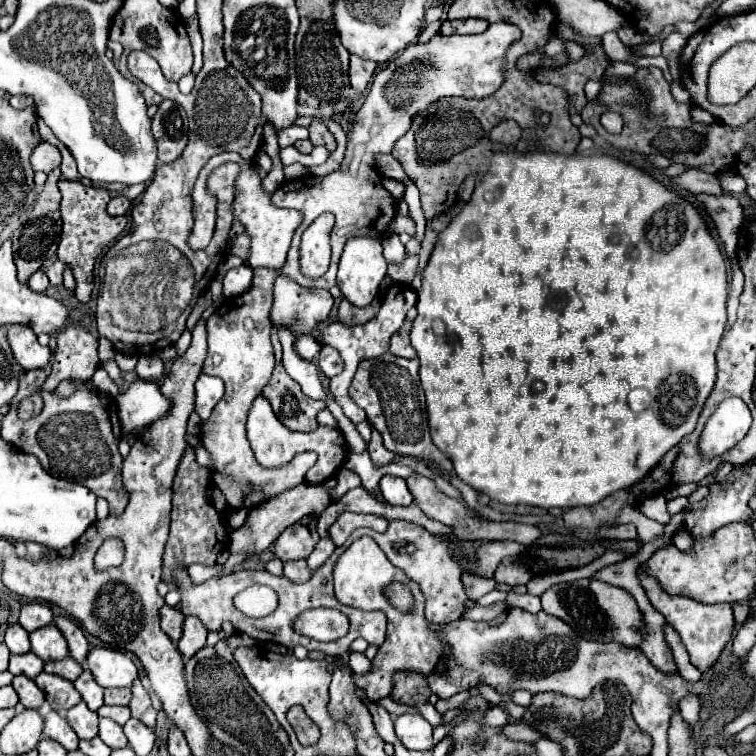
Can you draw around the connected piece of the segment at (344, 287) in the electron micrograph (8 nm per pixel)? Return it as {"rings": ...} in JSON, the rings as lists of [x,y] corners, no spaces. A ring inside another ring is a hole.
{"rings":[[[369,236],[349,238],[345,242],[341,260],[339,260],[339,272],[337,272],[337,286],[343,292],[343,296],[355,304],[355,306],[367,306],[377,296],[379,282],[383,280],[387,270],[387,260],[383,258],[383,246],[381,240],[373,240]]]}

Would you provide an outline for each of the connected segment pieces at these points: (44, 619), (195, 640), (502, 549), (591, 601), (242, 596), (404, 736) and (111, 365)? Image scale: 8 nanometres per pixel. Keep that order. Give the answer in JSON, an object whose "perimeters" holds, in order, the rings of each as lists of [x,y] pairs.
{"perimeters":[[[[27,602],[21,608],[21,616],[19,616],[19,624],[27,630],[33,632],[37,628],[43,628],[47,624],[53,622],[53,612],[47,604],[41,602]]],[[[187,616],[183,622],[183,636],[179,640],[179,650],[185,656],[193,656],[197,650],[201,650],[207,644],[207,628],[197,620],[195,616]]],[[[509,540],[485,542],[477,552],[477,574],[485,578],[493,578],[495,568],[505,556],[517,556],[517,554],[523,554],[523,550],[525,550],[523,544],[509,542]]],[[[595,578],[587,580],[575,580],[567,584],[555,584],[553,588],[545,590],[541,594],[543,610],[551,616],[561,618],[567,622],[579,636],[587,640],[601,640],[609,642],[615,640],[625,646],[637,646],[641,642],[641,612],[633,600],[633,596],[613,584],[599,582]]],[[[249,586],[233,598],[235,608],[246,615],[256,614],[256,618],[268,616],[277,608],[277,594],[269,586]]],[[[401,714],[395,718],[395,734],[407,750],[433,748],[433,728],[421,714]]],[[[107,360],[107,364],[103,364],[103,368],[107,370],[109,378],[121,388],[121,386],[123,386],[123,378],[121,378],[121,370],[119,370],[119,366],[115,364],[115,360]]]]}

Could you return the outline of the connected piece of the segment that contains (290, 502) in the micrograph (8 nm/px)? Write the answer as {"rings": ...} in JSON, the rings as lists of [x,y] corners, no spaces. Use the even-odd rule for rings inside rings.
{"rings":[[[329,478],[325,484],[299,484],[297,488],[289,488],[269,500],[265,500],[263,504],[255,506],[249,510],[249,516],[245,520],[245,524],[231,532],[231,542],[229,542],[229,552],[231,554],[261,554],[265,552],[275,540],[277,536],[281,536],[281,532],[293,524],[297,524],[301,518],[313,514],[313,516],[319,516],[331,502],[333,502],[333,484],[335,484],[335,478]]]}

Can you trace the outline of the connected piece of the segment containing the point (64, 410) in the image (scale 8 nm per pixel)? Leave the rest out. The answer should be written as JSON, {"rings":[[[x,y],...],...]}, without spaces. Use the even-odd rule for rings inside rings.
{"rings":[[[25,370],[19,376],[19,390],[17,396],[9,402],[9,412],[3,418],[1,438],[15,446],[15,450],[33,454],[41,462],[41,466],[57,478],[77,482],[87,486],[93,494],[105,498],[109,508],[125,508],[127,506],[127,492],[121,484],[121,454],[117,450],[119,438],[113,432],[113,422],[117,418],[115,400],[103,392],[99,392],[93,384],[75,380],[77,390],[63,398],[57,394],[43,392],[43,410],[31,420],[21,420],[17,416],[17,406],[21,398],[31,396],[43,384],[43,370]]]}

